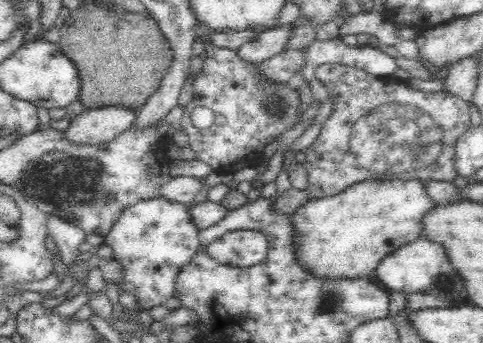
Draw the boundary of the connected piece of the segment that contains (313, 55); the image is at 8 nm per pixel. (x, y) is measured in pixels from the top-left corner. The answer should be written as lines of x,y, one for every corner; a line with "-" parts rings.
317,38
310,46
305,47
305,59
306,62
300,69
299,74
306,82
308,82
308,84
310,84
314,99
321,100
322,102
329,99
330,96
328,96
327,88
320,82
319,77
316,76
316,69
319,66
336,63
342,66
360,68
369,72
372,76
378,76
380,78
399,74
395,59
380,51
378,47
372,47
370,44
348,46
344,44
342,38
330,40
320,40

